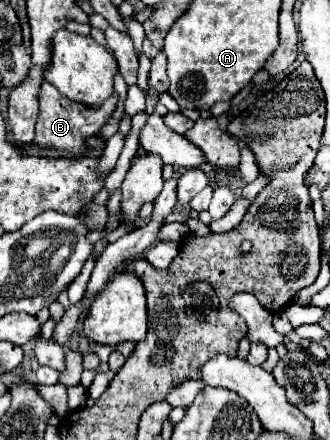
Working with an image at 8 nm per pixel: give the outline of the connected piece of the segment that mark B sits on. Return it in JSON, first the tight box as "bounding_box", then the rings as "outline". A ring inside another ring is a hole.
{"bounding_box":[34,80,118,156],"outline":[[[42,80],[40,94],[38,94],[40,114],[38,114],[34,142],[38,148],[56,148],[62,152],[70,152],[72,156],[82,156],[88,150],[86,140],[96,136],[106,126],[106,122],[112,118],[112,114],[116,110],[116,104],[118,104],[118,92],[112,92],[112,96],[106,102],[92,108],[92,106],[84,106],[80,102],[72,102],[70,98],[60,94],[56,86]]]}

